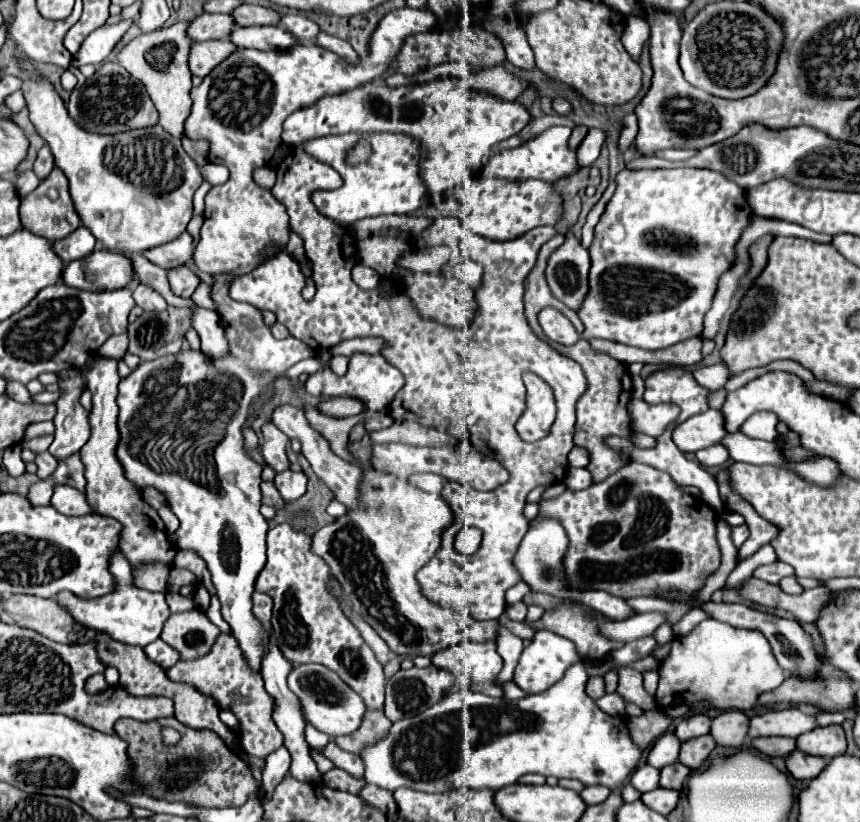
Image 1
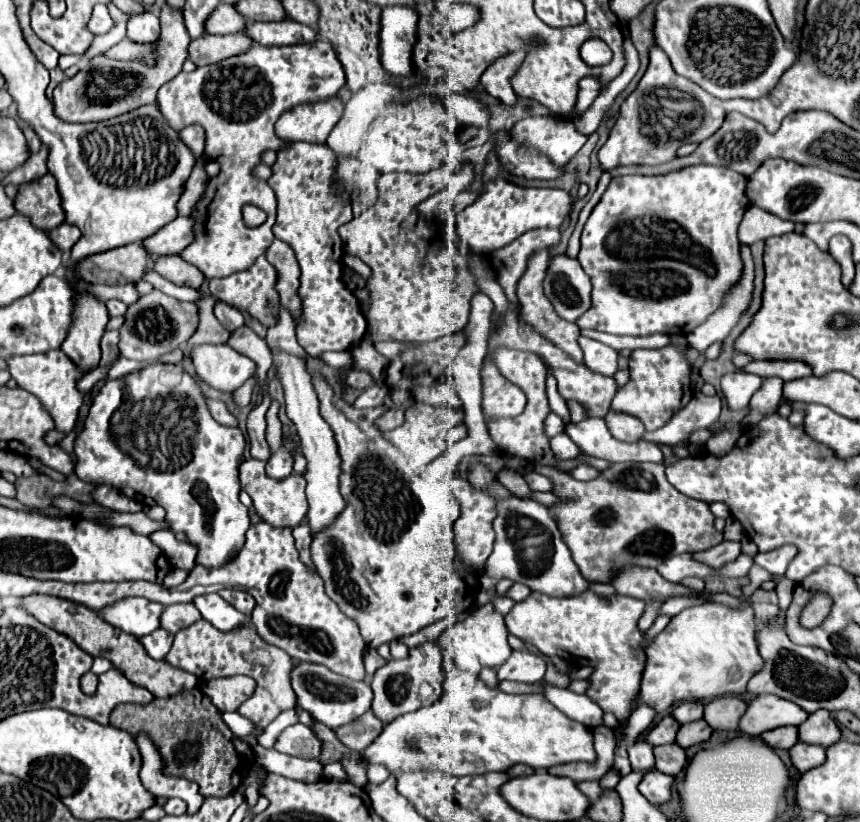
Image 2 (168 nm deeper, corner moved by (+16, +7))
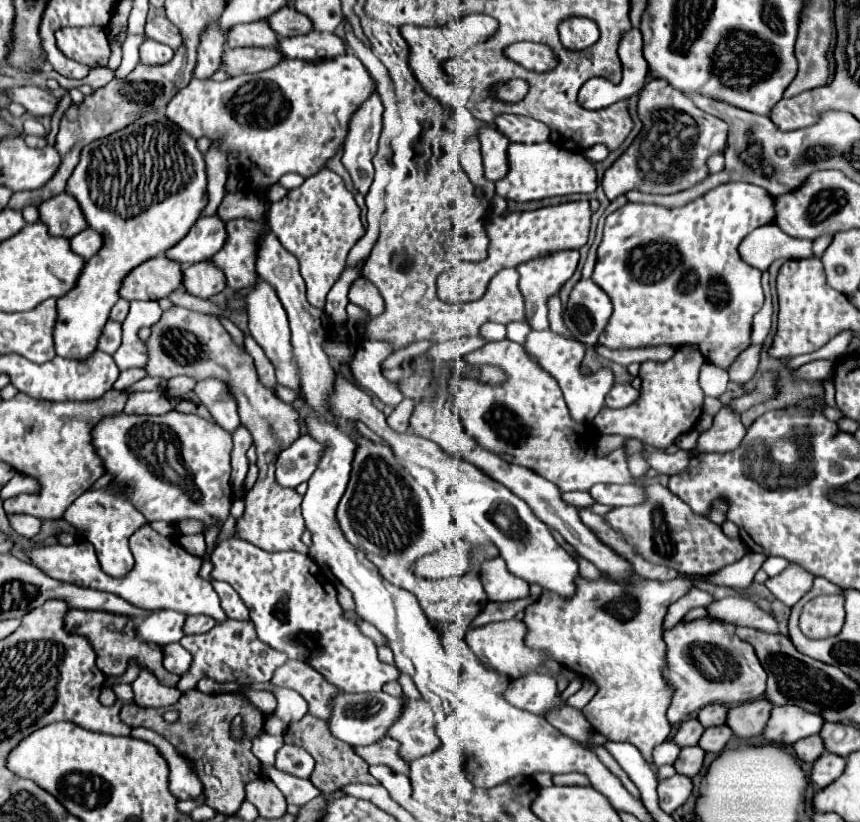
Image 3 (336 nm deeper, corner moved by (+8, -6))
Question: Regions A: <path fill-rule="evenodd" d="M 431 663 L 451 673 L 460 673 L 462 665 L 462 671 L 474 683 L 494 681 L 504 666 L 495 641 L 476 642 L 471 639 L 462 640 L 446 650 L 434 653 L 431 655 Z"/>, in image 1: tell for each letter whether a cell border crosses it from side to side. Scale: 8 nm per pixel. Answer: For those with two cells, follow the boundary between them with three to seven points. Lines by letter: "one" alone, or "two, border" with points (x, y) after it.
A: one

